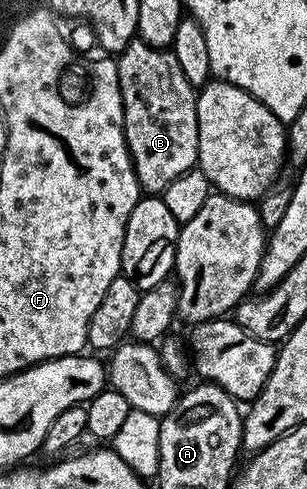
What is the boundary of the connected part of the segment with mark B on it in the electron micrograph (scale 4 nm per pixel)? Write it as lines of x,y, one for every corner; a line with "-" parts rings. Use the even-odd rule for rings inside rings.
136,37
118,59
117,94
123,102
123,136
127,142
127,152
131,154
131,167
144,192
161,193
199,162
199,126
195,104
197,91
189,85
189,81
185,81
185,73
181,73
181,65
177,65
175,52
170,49
151,47

